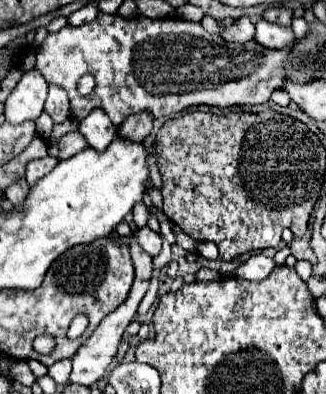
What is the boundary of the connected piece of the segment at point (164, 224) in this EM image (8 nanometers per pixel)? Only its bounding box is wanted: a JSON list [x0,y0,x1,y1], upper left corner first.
[152,209,176,244]

